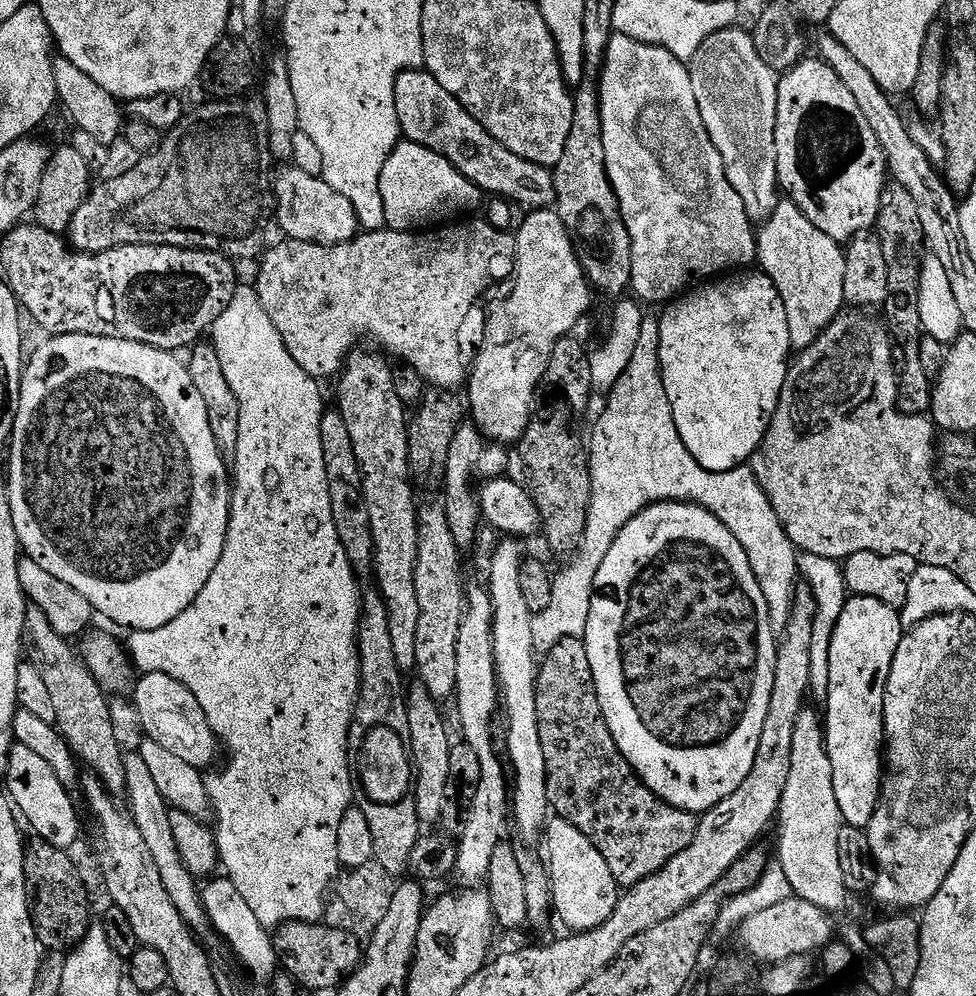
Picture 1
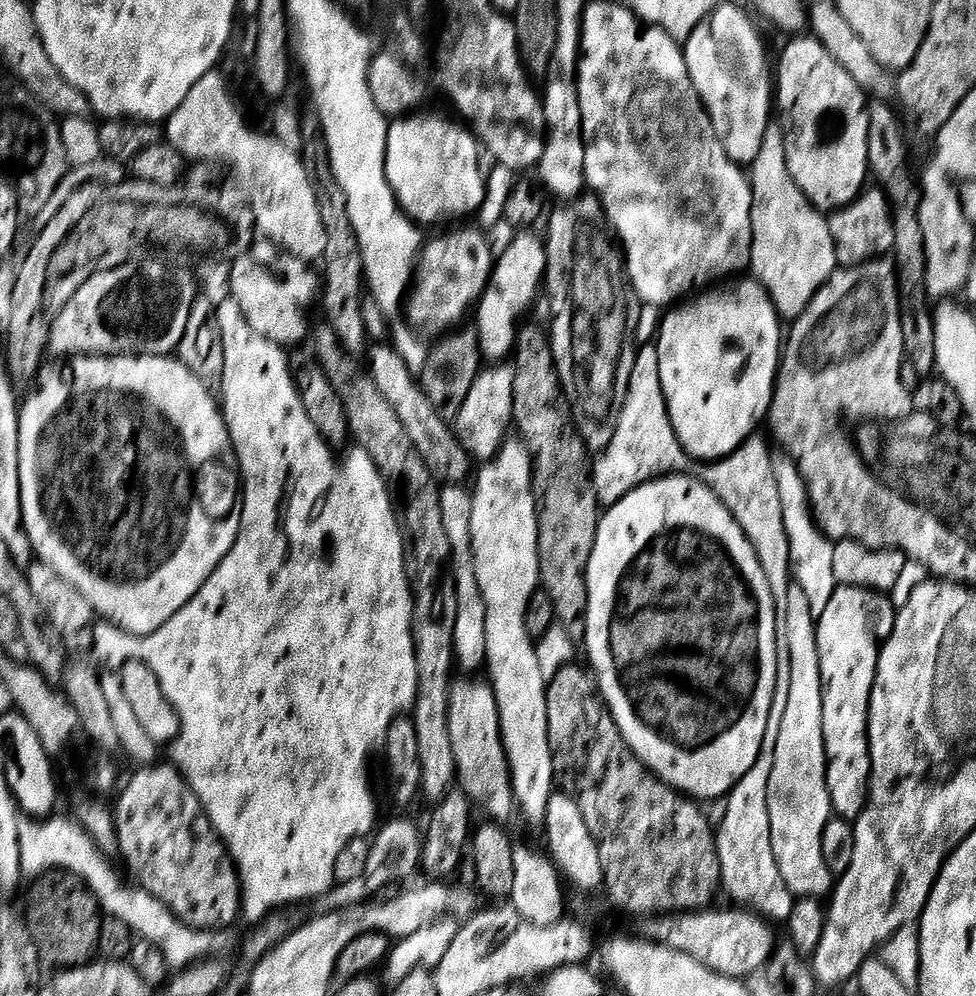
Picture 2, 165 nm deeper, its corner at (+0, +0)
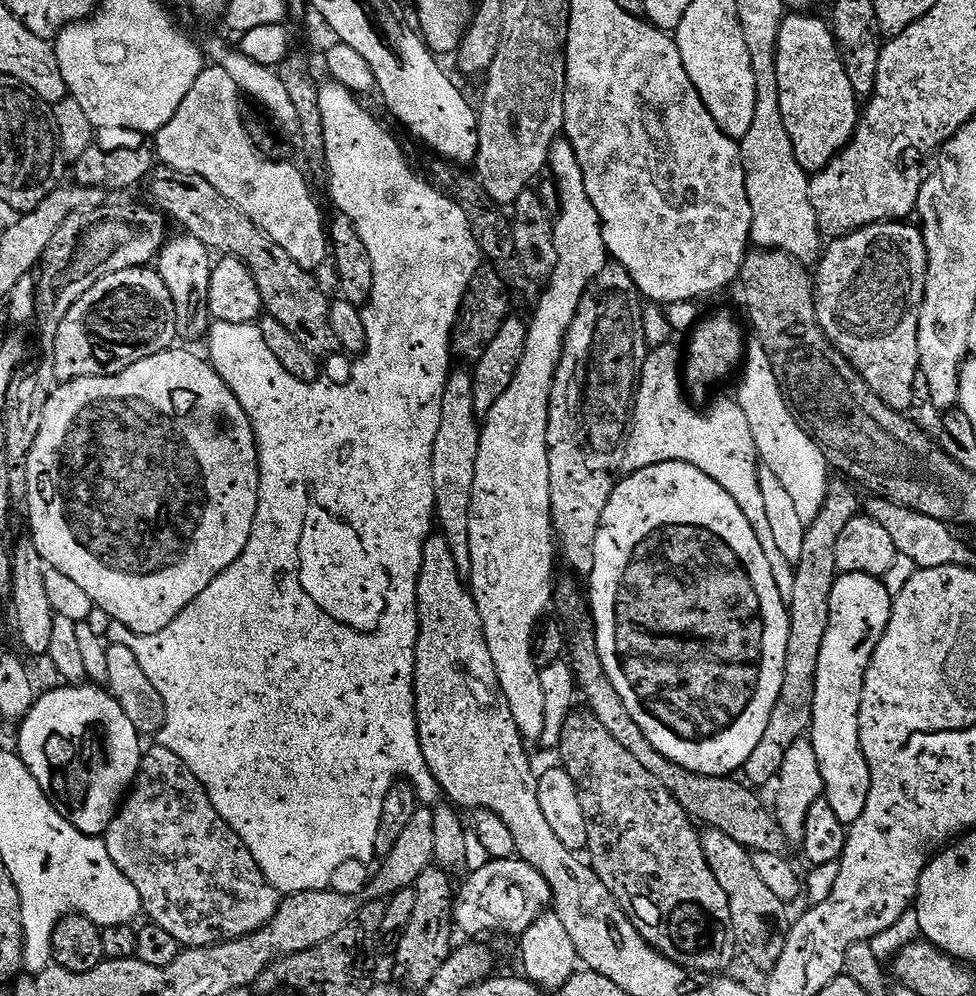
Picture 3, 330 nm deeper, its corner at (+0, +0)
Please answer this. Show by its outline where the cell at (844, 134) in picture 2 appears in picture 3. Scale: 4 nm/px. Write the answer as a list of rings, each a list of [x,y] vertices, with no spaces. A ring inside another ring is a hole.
[[[788,14],[780,23],[776,73],[782,122],[790,134],[794,158],[804,172],[815,174],[852,142],[862,108],[856,105],[857,85],[842,66],[831,27],[806,15]]]

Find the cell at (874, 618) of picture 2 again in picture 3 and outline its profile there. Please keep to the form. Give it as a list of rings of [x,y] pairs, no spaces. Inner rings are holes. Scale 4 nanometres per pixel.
[[[857,572],[837,575],[834,590],[830,594],[830,622],[826,626],[826,638],[822,638],[822,654],[818,654],[810,741],[814,753],[817,754],[818,766],[821,768],[824,783],[823,799],[830,802],[834,814],[838,814],[838,818],[845,826],[850,826],[855,820],[862,818],[862,810],[866,810],[866,798],[870,794],[870,770],[860,745],[860,703],[866,670],[874,658],[878,642],[882,642],[882,634],[886,634],[893,599],[881,577]]]

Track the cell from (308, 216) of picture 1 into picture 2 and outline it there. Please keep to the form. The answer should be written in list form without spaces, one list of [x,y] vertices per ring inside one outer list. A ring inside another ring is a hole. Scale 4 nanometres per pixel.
[[[216,70],[206,73],[186,94],[182,106],[168,117],[167,143],[189,161],[233,168],[237,182],[252,195],[250,211],[259,235],[261,232],[265,241],[280,245],[299,260],[319,261],[326,250],[326,226],[322,224],[320,198],[308,165],[301,153],[282,146],[275,136],[263,136],[248,128],[228,93],[229,81],[218,73]]]

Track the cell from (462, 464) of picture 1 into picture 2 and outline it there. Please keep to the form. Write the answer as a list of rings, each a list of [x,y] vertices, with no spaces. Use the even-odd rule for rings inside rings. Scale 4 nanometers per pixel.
[[[496,362],[485,367],[477,375],[477,380],[470,387],[469,394],[462,402],[454,419],[454,431],[460,445],[467,450],[469,457],[476,462],[487,462],[500,452],[504,441],[509,439],[513,427],[515,367],[508,362]]]

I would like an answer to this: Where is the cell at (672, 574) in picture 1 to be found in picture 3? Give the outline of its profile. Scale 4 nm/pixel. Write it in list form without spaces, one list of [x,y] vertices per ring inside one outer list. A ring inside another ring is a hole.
[[[662,462],[654,466],[646,466],[637,472],[629,472],[617,483],[616,488],[610,494],[610,502],[606,502],[606,510],[602,514],[598,538],[594,542],[594,570],[590,577],[590,583],[592,583],[590,619],[596,629],[598,654],[602,658],[602,666],[606,670],[610,682],[614,682],[614,690],[618,690],[618,698],[622,698],[626,710],[630,710],[630,718],[634,718],[634,722],[638,722],[638,726],[642,730],[642,734],[646,734],[650,746],[654,746],[654,750],[658,750],[658,754],[670,758],[670,762],[674,762],[686,770],[694,770],[698,774],[706,774],[707,776],[732,776],[739,773],[750,758],[750,754],[754,754],[754,746],[758,746],[758,742],[762,742],[762,734],[766,734],[766,726],[770,726],[770,710],[772,709],[772,704],[778,702],[780,684],[776,680],[770,682],[763,679],[771,674],[772,668],[776,668],[775,670],[780,672],[784,670],[786,664],[786,645],[789,642],[787,601],[783,590],[781,592],[779,586],[776,585],[776,576],[772,572],[775,572],[774,566],[766,558],[766,554],[762,554],[762,546],[754,534],[754,526],[750,526],[750,522],[746,522],[746,514],[742,514],[742,506],[738,506],[738,502],[734,502],[734,498],[730,498],[730,494],[726,494],[726,490],[722,490],[722,486],[718,486],[718,482],[714,482],[714,478],[702,474],[702,470],[698,470],[693,464],[687,464],[686,462]]]

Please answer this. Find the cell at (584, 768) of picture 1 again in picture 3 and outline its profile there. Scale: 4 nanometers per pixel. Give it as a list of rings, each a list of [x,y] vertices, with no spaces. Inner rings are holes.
[[[580,710],[573,711],[569,716],[566,726],[562,730],[558,755],[560,755],[559,763],[570,774],[570,778],[574,778],[574,786],[578,790],[578,802],[582,802],[582,814],[586,818],[586,834],[588,835],[586,852],[587,855],[592,855],[590,857],[592,869],[596,871],[598,878],[606,886],[606,890],[610,890],[610,894],[619,902],[620,909],[628,915],[630,922],[638,930],[638,934],[642,934],[642,938],[654,951],[660,952],[670,962],[688,969],[689,972],[727,973],[732,959],[738,956],[736,937],[732,935],[732,923],[730,922],[730,902],[726,902],[726,890],[722,890],[722,886],[718,886],[718,878],[714,878],[714,870],[710,870],[710,866],[706,862],[706,854],[700,849],[701,833],[696,832],[697,825],[688,812],[682,810],[682,806],[673,798],[670,790],[666,790],[666,786],[662,786],[662,782],[658,782],[654,778],[654,774],[647,772],[612,737],[610,730],[606,730],[606,726],[602,726],[591,715],[581,712]]]

